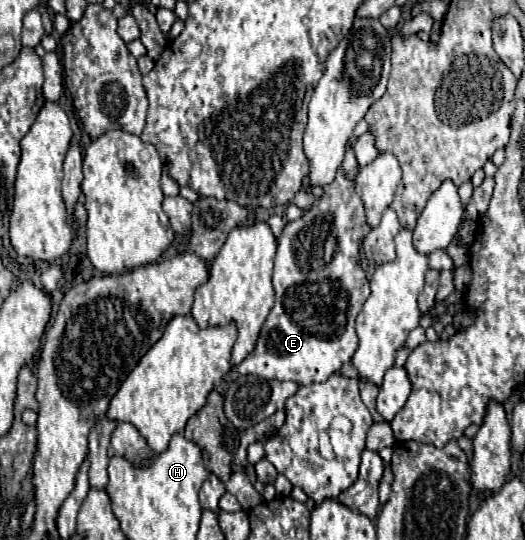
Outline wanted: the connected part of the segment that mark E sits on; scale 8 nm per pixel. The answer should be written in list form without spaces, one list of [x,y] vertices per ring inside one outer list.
[[[341,170],[323,190],[325,196],[303,218],[289,222],[279,236],[273,268],[275,306],[261,328],[253,354],[227,373],[225,385],[248,374],[293,380],[299,386],[315,384],[327,380],[355,354],[359,344],[355,318],[369,296],[369,282],[359,264],[359,240],[371,228],[365,222],[355,182],[347,180]]]

